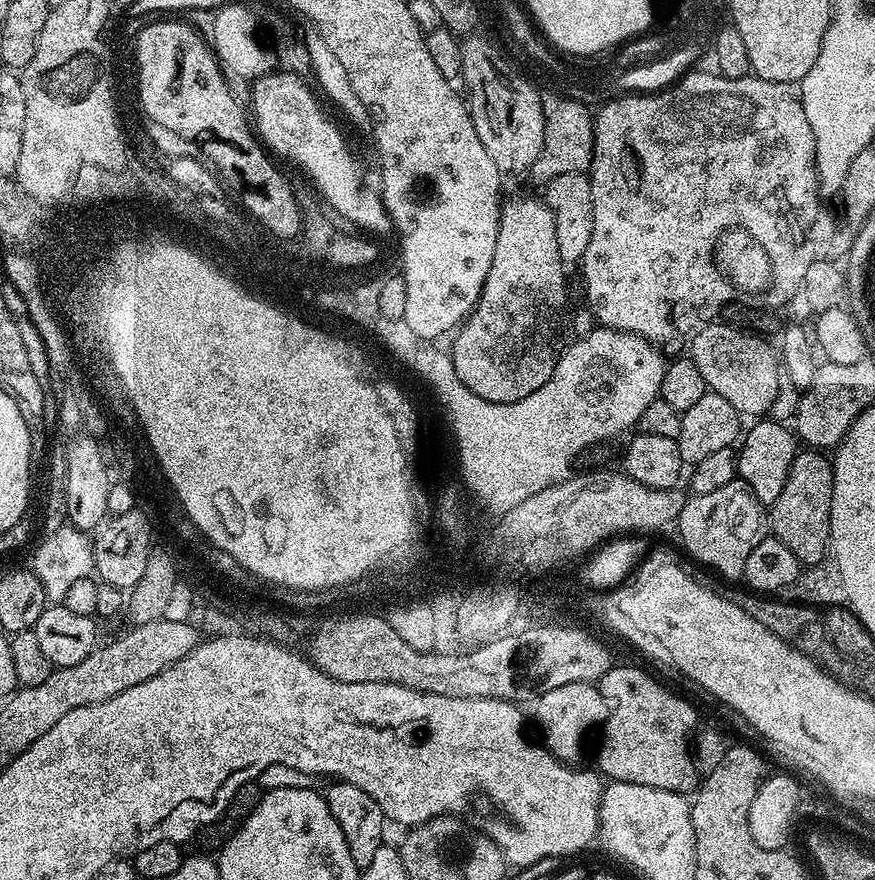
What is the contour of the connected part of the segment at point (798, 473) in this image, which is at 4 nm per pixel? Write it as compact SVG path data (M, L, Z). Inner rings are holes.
M820 450L797 451L794 462L790 466L790 474L786 474L786 486L782 486L782 494L770 506L770 532L798 558L801 565L811 566L822 562L828 552L828 540L832 537L830 530L830 506L834 490L834 474L832 460Z

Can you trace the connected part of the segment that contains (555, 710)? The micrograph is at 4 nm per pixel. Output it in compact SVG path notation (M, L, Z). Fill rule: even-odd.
M566 682L564 686L554 686L545 692L539 693L536 700L536 724L540 727L539 739L543 747L554 759L560 760L569 766L579 765L579 760L584 756L584 747L592 736L592 731L597 731L608 719L610 705L604 699L599 687L595 683Z

